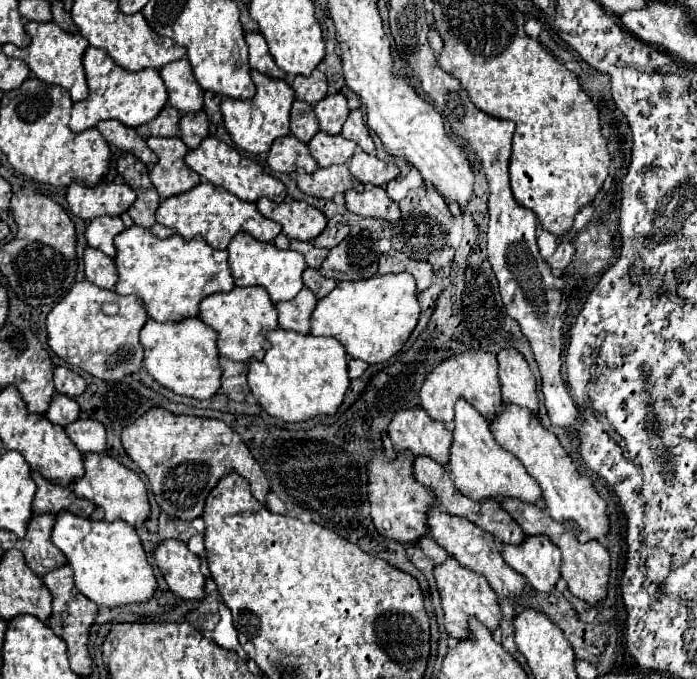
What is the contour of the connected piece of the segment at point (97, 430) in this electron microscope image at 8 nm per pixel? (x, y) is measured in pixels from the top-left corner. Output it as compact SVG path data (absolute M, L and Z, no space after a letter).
M81 417L77 419L77 423L65 427L65 431L69 439L77 445L77 449L83 453L103 453L107 449L105 427L101 427L101 423L93 419Z

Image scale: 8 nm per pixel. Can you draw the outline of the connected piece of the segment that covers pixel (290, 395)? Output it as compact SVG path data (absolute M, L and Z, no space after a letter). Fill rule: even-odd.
M269 331L271 349L263 361L249 361L249 387L259 405L285 423L301 423L319 415L335 415L349 389L347 353L333 337L297 335L293 331Z

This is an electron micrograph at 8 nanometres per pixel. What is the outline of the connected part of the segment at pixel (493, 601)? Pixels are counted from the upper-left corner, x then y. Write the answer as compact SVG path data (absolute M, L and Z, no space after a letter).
M447 557L447 561L439 567L435 567L435 579L437 579L437 589L441 593L441 603L445 611L445 627L451 637L465 641L471 639L473 633L469 631L469 619L475 617L479 619L489 631L495 631L501 623L501 609L499 609L499 599L495 591L485 583L481 575L475 571L471 573L465 567L459 567L459 563L453 557Z

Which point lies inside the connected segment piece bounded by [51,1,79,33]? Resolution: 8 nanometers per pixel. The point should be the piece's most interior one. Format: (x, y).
(60, 16)

